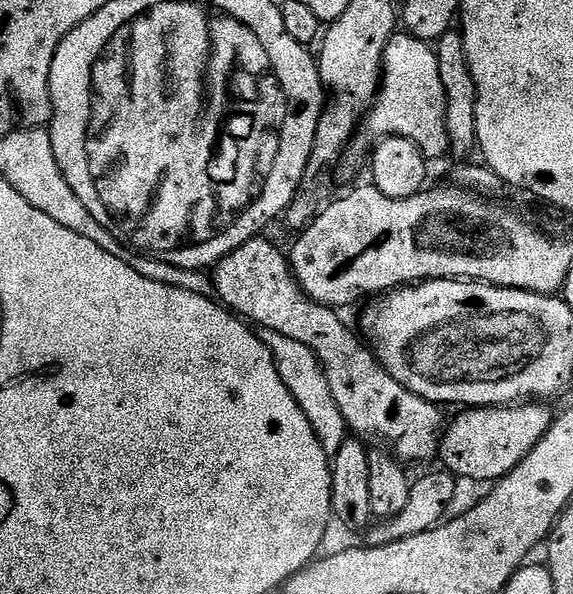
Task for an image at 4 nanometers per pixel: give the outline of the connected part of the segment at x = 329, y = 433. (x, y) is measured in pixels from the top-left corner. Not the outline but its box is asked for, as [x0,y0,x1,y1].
[259,330,350,456]

